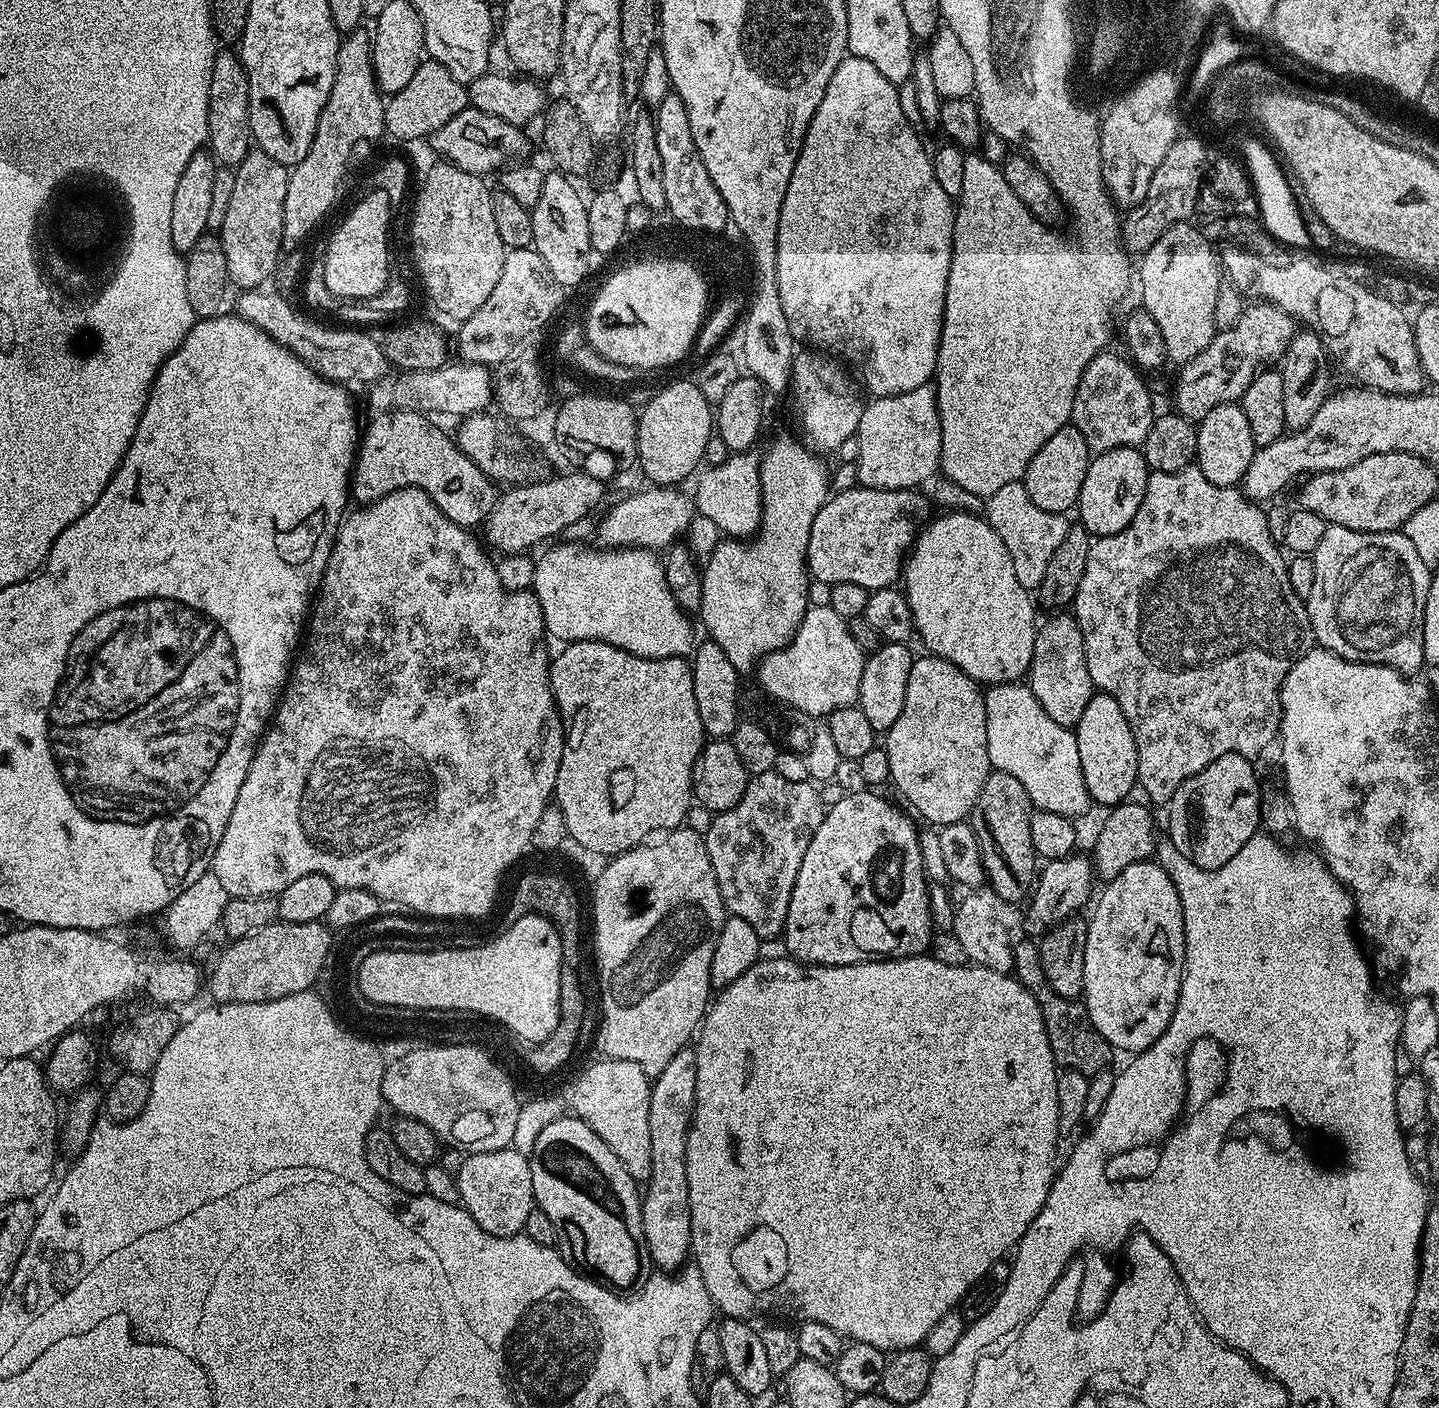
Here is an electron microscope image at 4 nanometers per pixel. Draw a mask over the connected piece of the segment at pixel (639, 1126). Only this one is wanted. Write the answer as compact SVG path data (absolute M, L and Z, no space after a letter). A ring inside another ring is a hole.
M599 1059L573 1082L571 1111L614 1150L614 1158L626 1166L626 1174L632 1180L647 1182L650 1178L650 1077L634 1062Z

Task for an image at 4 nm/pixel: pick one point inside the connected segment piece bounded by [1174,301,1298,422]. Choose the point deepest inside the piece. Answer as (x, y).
(1219, 375)

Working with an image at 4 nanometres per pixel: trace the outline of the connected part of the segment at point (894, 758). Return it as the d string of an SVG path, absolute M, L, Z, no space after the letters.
M923 655L913 659L906 706L886 733L889 777L929 825L959 824L971 817L988 773L993 771L986 750L984 692L954 662Z

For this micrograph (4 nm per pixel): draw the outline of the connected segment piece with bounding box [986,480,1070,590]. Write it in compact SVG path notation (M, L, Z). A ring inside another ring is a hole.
M1019 480L1010 482L1010 486L1000 487L993 496L987 497L986 504L988 525L998 534L998 538L1002 538L1006 550L1010 550L1010 562L1014 562L1018 582L1022 582L1026 589L1039 589L1050 557L1054 555L1054 550L1058 550L1062 538L1066 538L1070 527L1069 517L1063 512L1042 510L1042 506L1036 505L1030 494L1026 494L1026 486Z

